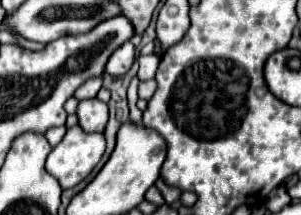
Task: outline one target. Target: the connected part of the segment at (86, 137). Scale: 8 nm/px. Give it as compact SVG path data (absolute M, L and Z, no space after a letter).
M81 126L67 128L63 140L47 156L47 172L57 178L61 188L73 188L89 176L93 166L105 152L105 138L101 132L89 134Z

